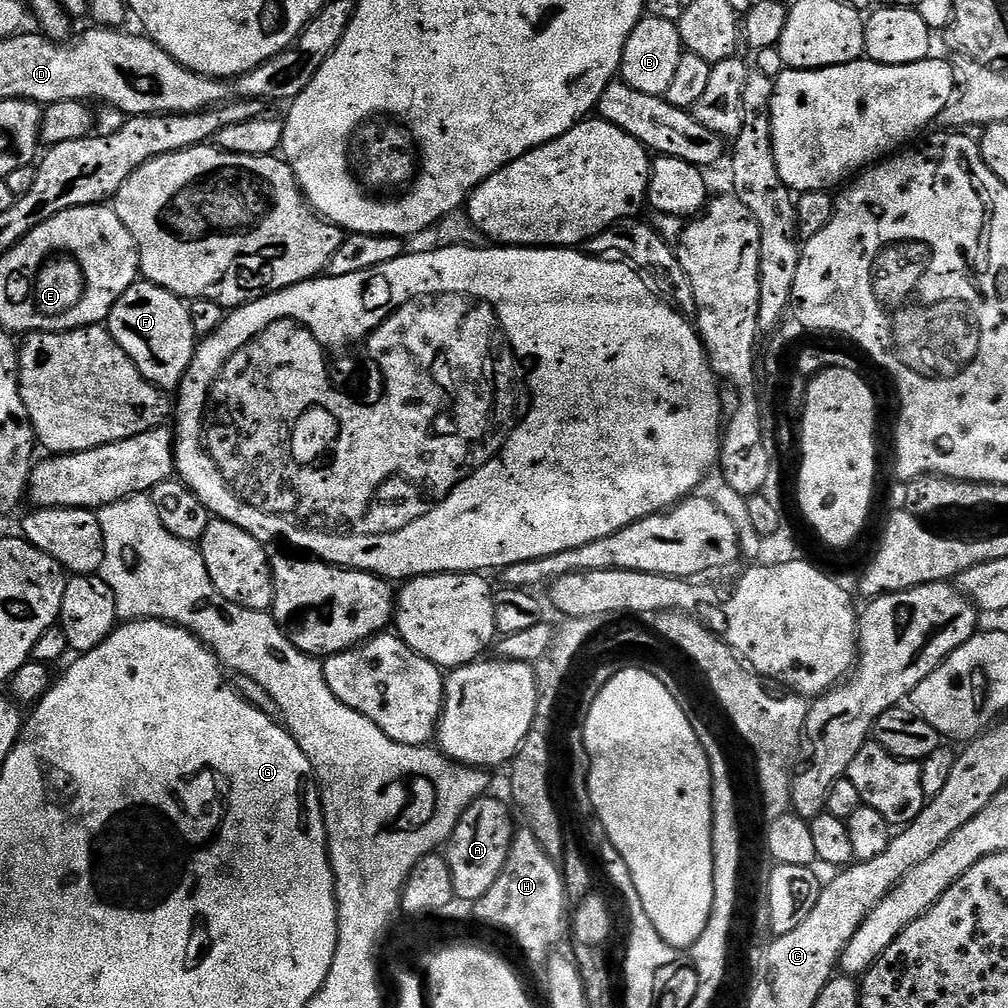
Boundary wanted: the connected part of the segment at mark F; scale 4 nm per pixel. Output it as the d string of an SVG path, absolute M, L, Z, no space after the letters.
M137 282L131 284L114 302L106 321L108 333L122 346L122 350L138 366L138 370L161 390L179 389L182 378L196 356L198 338L190 326L188 304L173 292L156 284Z

